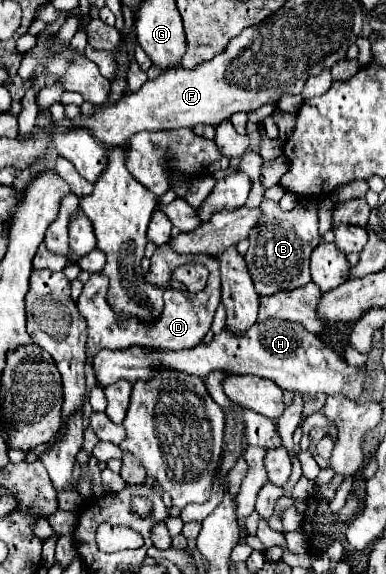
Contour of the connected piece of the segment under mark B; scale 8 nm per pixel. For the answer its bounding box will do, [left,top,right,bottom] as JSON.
[246,200,320,294]

